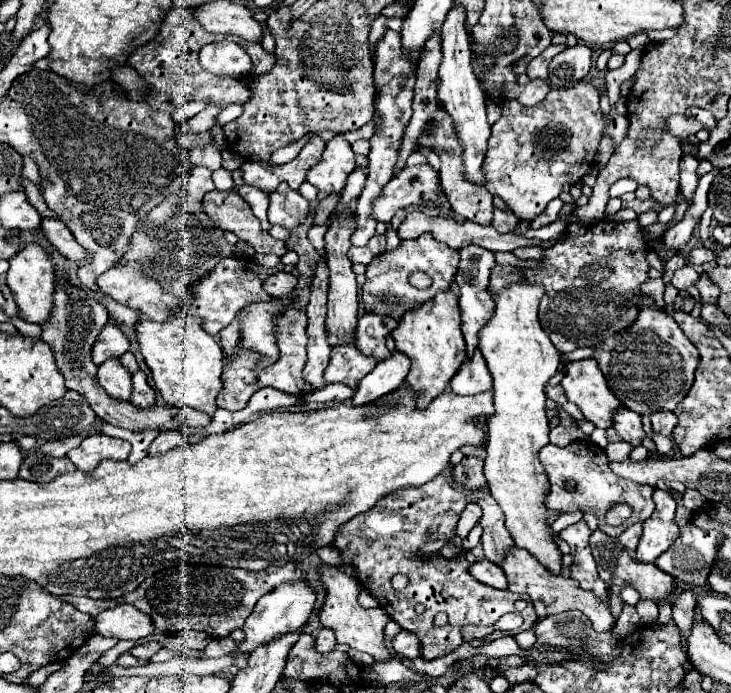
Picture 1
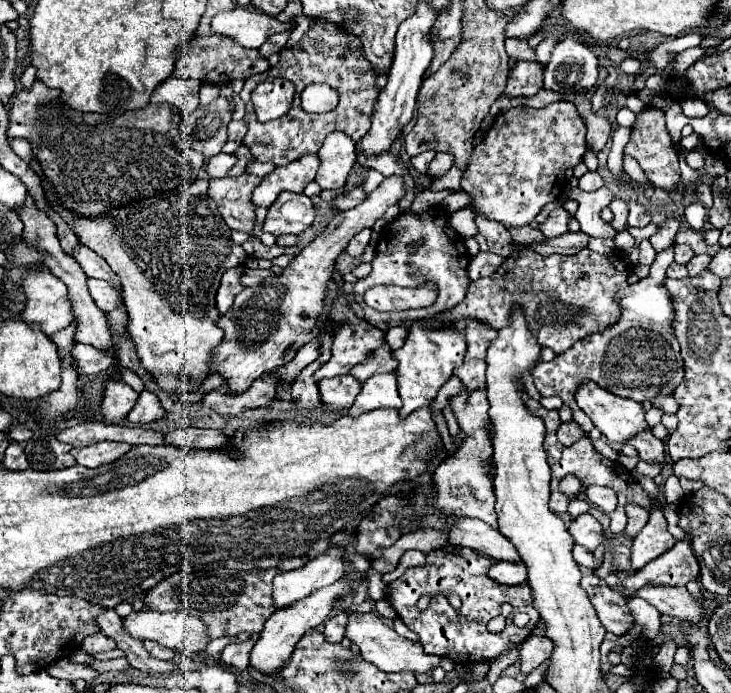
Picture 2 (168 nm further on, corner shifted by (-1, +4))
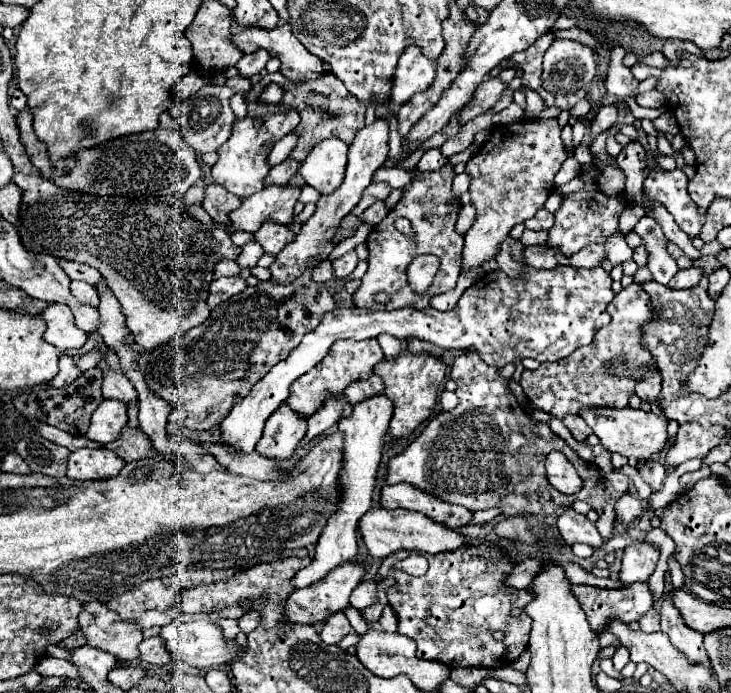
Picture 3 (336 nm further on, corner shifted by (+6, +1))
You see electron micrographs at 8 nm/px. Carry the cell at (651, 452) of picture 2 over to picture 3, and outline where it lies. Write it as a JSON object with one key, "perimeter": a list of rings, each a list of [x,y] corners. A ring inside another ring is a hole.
{"perimeter":[[[641,461],[637,465],[641,477],[651,485],[653,491],[659,491],[661,485],[663,485],[663,479],[665,479],[665,467],[659,465],[657,461]]]}

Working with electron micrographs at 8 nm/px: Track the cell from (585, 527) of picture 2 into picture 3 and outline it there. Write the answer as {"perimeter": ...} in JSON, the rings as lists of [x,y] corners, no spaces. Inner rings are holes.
{"perimeter":[[[565,509],[561,513],[557,527],[567,545],[585,543],[585,545],[591,545],[593,549],[599,549],[603,545],[603,537],[599,535],[597,527],[585,515],[575,513],[573,509]]]}

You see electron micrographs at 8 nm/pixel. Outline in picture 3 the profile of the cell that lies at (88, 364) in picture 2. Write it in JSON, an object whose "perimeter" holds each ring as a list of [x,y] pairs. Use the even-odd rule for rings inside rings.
{"perimeter":[[[61,355],[61,359],[59,359],[59,373],[55,375],[55,379],[51,383],[53,383],[53,387],[63,387],[63,385],[69,385],[71,381],[75,381],[81,373],[83,371],[75,365],[71,355]]]}

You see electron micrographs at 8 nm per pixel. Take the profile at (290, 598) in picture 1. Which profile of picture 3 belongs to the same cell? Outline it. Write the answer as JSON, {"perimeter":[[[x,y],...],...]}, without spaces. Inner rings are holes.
{"perimeter":[[[383,393],[367,397],[359,401],[353,407],[353,413],[345,419],[339,421],[339,431],[345,433],[345,459],[343,459],[343,469],[341,469],[341,481],[343,481],[343,501],[339,505],[339,511],[331,521],[327,521],[315,549],[315,557],[311,565],[303,567],[301,571],[295,573],[291,579],[291,585],[295,589],[309,587],[313,583],[319,583],[327,577],[329,571],[335,567],[353,561],[357,555],[357,523],[359,519],[371,509],[371,493],[375,487],[375,475],[377,467],[381,461],[381,451],[383,451],[383,435],[389,429],[389,421],[393,417],[393,401],[389,401]]]}

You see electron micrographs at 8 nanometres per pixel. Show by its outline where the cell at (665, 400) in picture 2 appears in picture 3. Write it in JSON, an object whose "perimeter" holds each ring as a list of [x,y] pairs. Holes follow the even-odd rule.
{"perimeter":[[[651,373],[651,375],[643,377],[643,379],[639,381],[639,385],[635,387],[635,393],[637,393],[643,401],[647,401],[647,403],[651,403],[651,401],[659,403],[659,393],[661,393],[661,377],[659,377],[657,373]]]}

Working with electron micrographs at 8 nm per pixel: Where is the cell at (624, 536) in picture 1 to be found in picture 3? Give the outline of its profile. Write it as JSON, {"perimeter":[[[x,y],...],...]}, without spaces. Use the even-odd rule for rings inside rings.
{"perimeter":[[[625,493],[615,501],[615,513],[617,513],[617,521],[621,521],[623,525],[629,525],[641,517],[643,503],[631,493]]]}

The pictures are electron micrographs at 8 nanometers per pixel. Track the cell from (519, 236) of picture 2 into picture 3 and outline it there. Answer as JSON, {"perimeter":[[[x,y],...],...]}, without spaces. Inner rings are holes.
{"perimeter":[[[535,245],[535,247],[523,247],[523,259],[527,265],[535,269],[551,269],[557,267],[557,259],[553,255],[553,249],[547,245]]]}

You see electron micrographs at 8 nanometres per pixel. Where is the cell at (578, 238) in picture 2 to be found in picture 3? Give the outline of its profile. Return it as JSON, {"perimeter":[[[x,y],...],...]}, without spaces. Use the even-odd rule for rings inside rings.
{"perimeter":[[[587,245],[587,249],[581,249],[577,253],[573,253],[569,257],[569,263],[575,265],[575,267],[595,267],[601,263],[601,259],[605,257],[605,251],[603,251],[603,245]]]}

